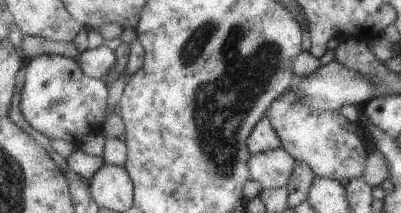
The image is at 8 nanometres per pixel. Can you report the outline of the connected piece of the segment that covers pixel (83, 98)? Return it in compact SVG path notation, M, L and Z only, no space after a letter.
M59 54L40 55L30 59L25 73L20 110L33 129L50 140L71 142L76 148L83 144L85 135L103 130L108 114L108 85L85 75L77 60Z

